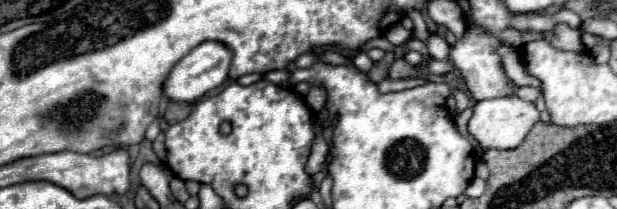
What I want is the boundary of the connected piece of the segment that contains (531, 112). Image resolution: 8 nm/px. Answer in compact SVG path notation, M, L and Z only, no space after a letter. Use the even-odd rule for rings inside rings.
M517 96L481 100L473 106L473 116L469 120L469 134L485 150L489 150L489 148L497 148L497 150L517 148L537 120L539 120L539 110L535 108L535 104L527 102L527 100L521 100Z

